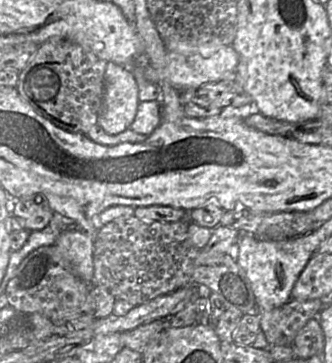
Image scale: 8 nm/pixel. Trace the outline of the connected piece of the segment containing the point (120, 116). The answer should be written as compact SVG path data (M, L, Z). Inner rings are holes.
M108 62L98 124L108 134L119 134L130 128L138 104L138 86L131 68Z

